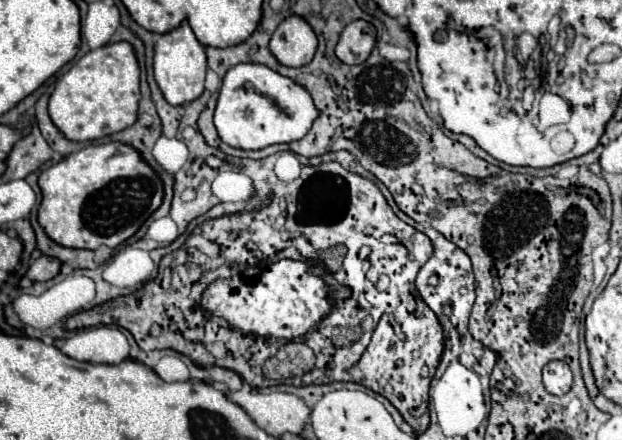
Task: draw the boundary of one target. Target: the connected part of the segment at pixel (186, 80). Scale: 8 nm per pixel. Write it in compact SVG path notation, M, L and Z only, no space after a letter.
M182 20L178 28L162 34L154 44L154 78L168 104L182 106L190 100L196 100L204 92L204 76L206 76L204 46L196 40L190 24Z

